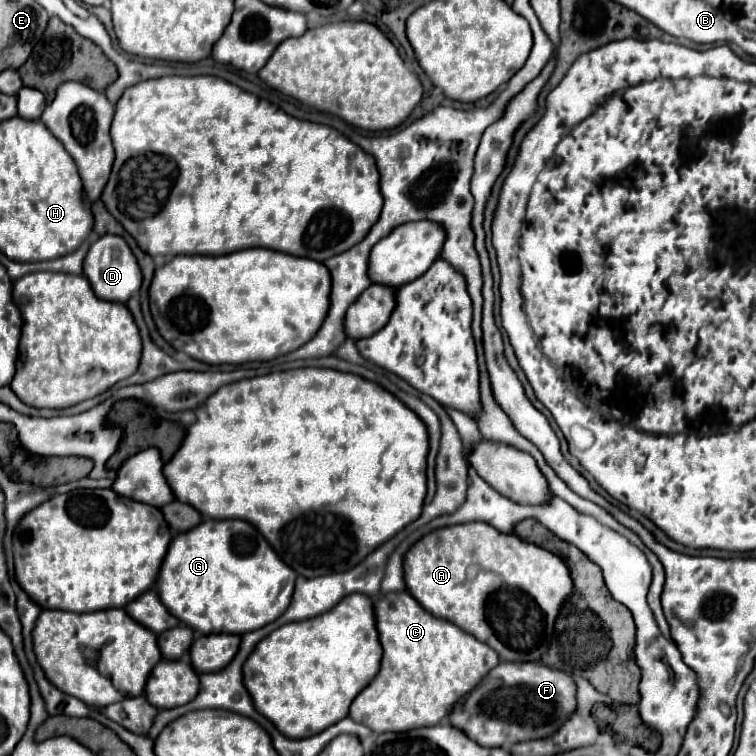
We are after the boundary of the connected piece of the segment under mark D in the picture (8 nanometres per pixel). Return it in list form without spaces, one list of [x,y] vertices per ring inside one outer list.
[[[104,234],[90,246],[84,258],[84,276],[90,280],[92,290],[98,298],[112,302],[128,302],[128,298],[136,294],[142,286],[142,270],[138,266],[136,256],[132,254],[124,238],[114,234]]]

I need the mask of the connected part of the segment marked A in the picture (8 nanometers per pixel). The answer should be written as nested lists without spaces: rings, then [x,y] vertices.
[[[484,522],[456,524],[434,530],[434,534],[426,534],[404,556],[404,578],[408,592],[430,614],[460,626],[464,632],[492,646],[492,650],[500,654],[500,660],[510,662],[544,662],[560,608],[574,590],[568,568],[560,558],[556,558],[556,554],[536,544],[528,544],[516,534],[496,532]]]

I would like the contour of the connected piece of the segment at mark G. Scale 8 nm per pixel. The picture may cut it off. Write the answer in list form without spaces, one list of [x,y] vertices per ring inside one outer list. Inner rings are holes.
[[[204,520],[200,526],[178,534],[158,574],[158,594],[170,614],[200,634],[246,634],[258,630],[284,614],[292,602],[298,574],[280,560],[266,538],[246,520]]]

